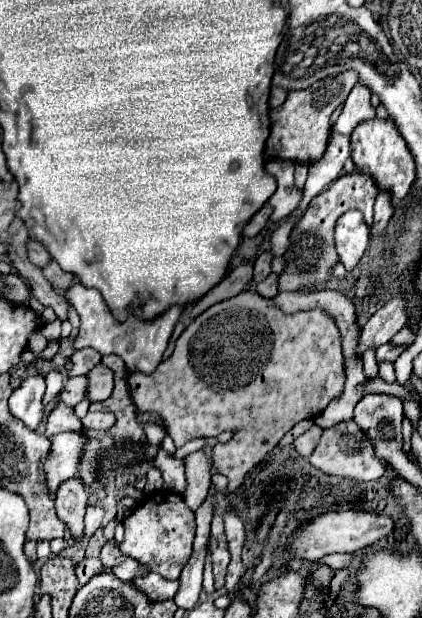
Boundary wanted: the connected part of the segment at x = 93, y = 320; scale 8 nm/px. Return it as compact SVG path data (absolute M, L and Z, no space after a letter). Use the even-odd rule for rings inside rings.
M73 283L71 287L65 289L65 299L69 305L73 305L73 309L81 317L81 329L79 329L79 335L73 343L75 349L91 347L103 355L111 355L111 353L119 355L131 373L141 371L145 375L153 373L157 369L157 365L161 363L161 357L163 357L167 343L169 343L169 337L171 337L171 333L179 321L179 315L183 311L181 307L173 307L173 309L165 311L165 315L157 317L157 321L141 321L137 317L129 317L125 323L119 323L111 315L101 293L95 289L87 289L81 283Z

